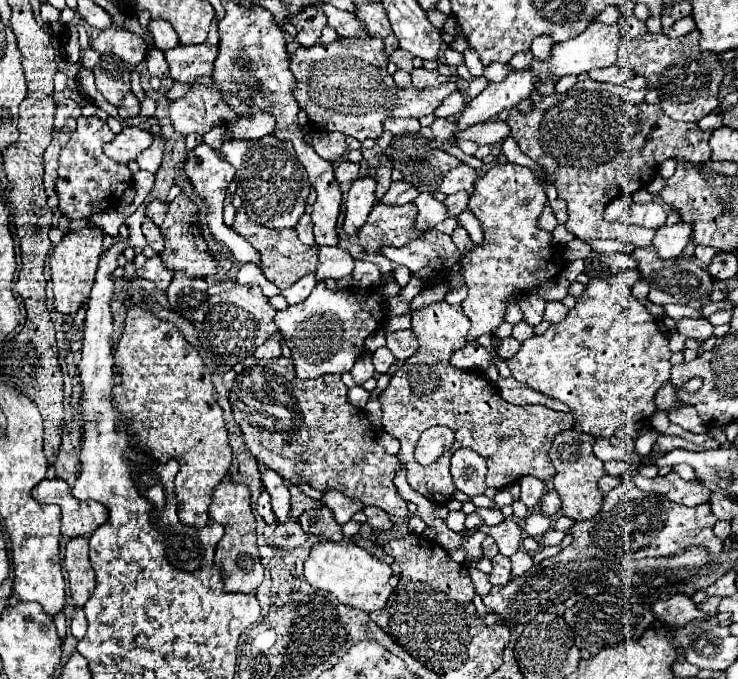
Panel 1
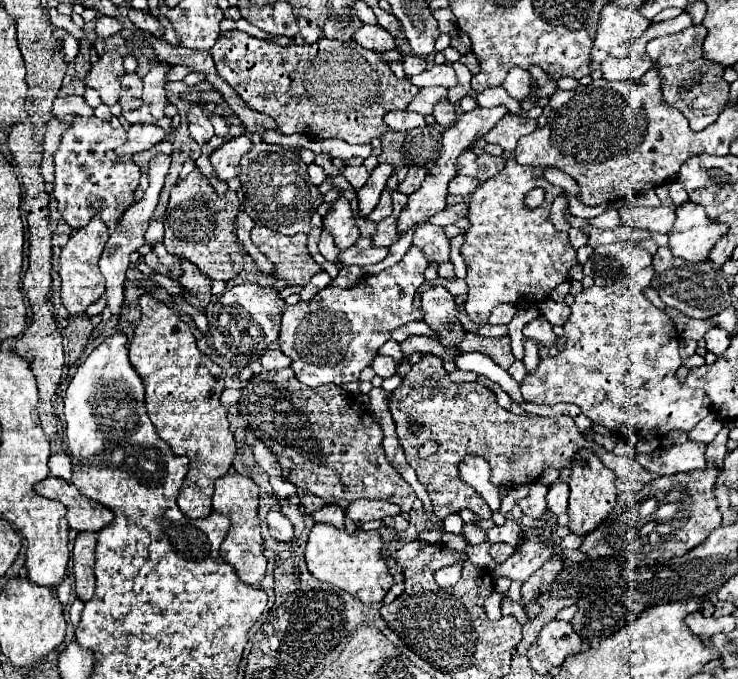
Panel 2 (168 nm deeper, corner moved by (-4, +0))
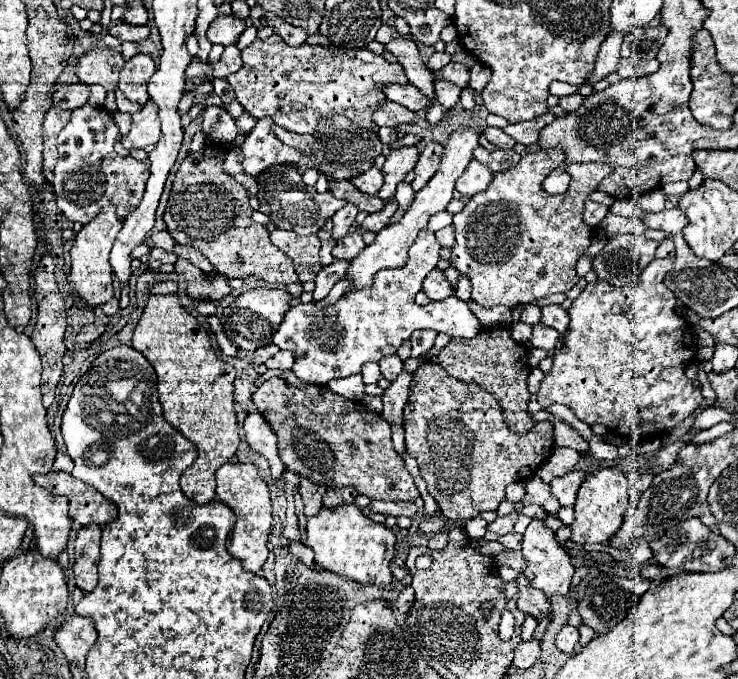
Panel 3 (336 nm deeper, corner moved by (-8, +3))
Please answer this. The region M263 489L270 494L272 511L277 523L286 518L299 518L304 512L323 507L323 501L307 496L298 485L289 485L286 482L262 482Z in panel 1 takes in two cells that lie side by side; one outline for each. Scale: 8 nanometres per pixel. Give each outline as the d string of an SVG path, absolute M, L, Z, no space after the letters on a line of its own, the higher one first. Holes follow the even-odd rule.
M262 482L263 489L270 494L272 511L274 512L277 523L284 522L290 517L291 495L289 483L286 482Z
M289 485L290 495L291 495L291 511L290 517L297 519L304 512L312 509L317 509L323 507L323 501L316 500L307 496L300 490L298 485Z

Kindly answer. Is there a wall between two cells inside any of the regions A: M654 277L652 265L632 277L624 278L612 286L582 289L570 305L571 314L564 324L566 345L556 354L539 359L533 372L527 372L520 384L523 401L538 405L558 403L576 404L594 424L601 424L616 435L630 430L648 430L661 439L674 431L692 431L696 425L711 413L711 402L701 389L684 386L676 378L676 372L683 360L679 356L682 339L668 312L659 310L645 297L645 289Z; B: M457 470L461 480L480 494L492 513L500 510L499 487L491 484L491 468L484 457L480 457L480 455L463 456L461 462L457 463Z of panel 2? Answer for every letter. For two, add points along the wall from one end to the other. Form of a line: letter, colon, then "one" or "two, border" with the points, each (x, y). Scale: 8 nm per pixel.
A: one
B: one

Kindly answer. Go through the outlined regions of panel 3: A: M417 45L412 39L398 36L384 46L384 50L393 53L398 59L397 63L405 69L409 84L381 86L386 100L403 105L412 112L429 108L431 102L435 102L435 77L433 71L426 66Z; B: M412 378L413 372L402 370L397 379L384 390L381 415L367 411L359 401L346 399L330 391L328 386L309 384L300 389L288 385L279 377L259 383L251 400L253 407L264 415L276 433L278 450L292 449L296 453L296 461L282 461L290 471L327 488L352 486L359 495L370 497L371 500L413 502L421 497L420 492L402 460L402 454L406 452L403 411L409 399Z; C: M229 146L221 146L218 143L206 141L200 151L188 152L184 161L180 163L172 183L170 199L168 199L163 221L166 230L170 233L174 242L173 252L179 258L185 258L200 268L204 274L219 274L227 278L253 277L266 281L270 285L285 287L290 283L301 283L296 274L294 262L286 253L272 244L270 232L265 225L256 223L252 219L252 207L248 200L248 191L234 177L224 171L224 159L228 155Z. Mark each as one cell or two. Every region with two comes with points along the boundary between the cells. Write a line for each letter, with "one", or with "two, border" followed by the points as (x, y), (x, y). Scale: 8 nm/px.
A: two, border (409, 84), (415, 86), (431, 101)
B: two, border (381, 415), (390, 426), (392, 446), (401, 456)
C: two, border (178, 244), (194, 246), (204, 255), (216, 272)

